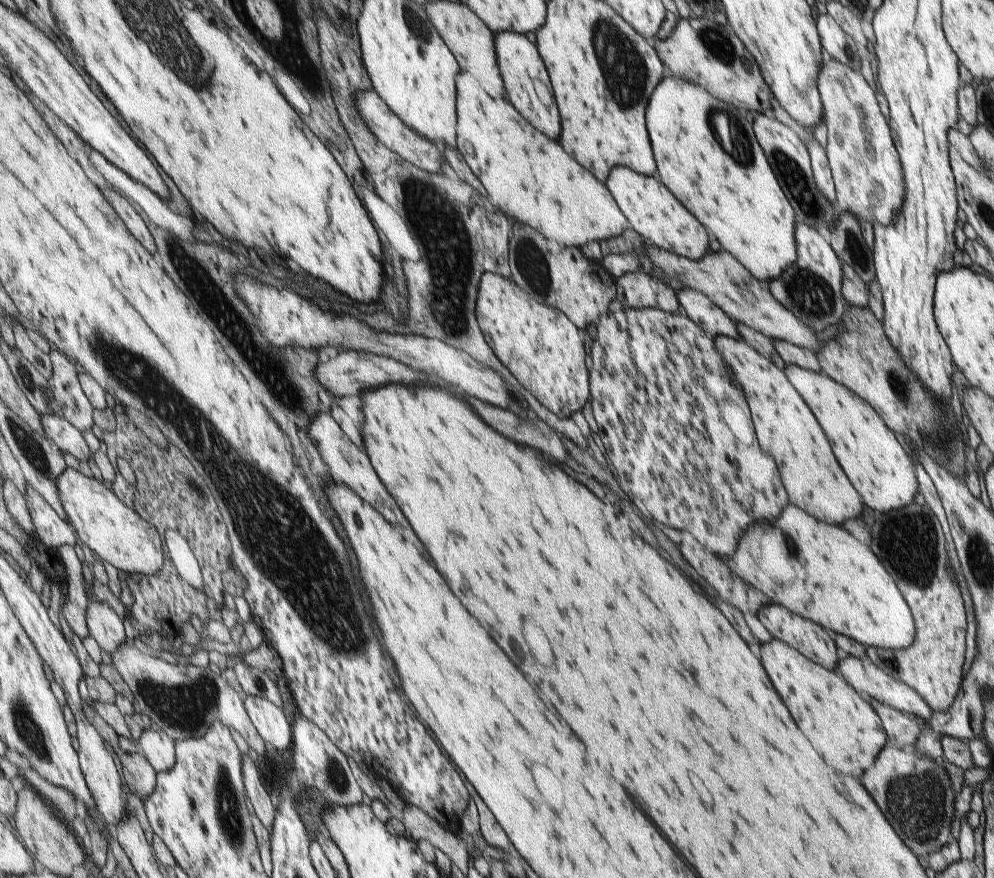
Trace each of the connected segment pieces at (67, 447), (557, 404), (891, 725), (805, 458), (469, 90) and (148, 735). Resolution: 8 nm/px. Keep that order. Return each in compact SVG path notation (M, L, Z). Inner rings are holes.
M40 413L40 416L42 416L44 434L64 453L73 454L84 462L88 462L94 456L88 446L88 441L84 438L84 432L74 426L70 420L53 414Z
M486 272L477 296L477 322L498 360L540 404L563 419L585 408L588 370L582 336L564 312L535 302L511 278Z
M868 696L868 703L882 720L883 728L887 739L896 748L906 748L915 746L916 740L920 735L920 728L916 722L916 716L910 712L900 712L888 704L882 704Z
M716 336L713 338L718 352L722 354L726 366L730 366L730 380L740 386L745 393L746 400L749 401L750 412L754 420L754 428L758 434L761 448L770 454L776 462L777 468L781 470L782 484L786 484L786 492L790 492L790 502L798 508L806 508L810 516L818 516L818 520L828 522L828 524L842 524L844 520L858 518L864 510L862 498L854 490L854 486L846 477L844 470L840 467L834 457L830 442L826 439L818 420L798 394L798 390L790 384L790 380L784 376L784 372L768 358L758 354L754 348L746 344L744 338L734 340L728 336Z
M465 71L457 76L456 86L457 150L482 184L486 178L498 180L498 200L506 204L500 208L508 216L532 226L558 245L580 249L588 242L608 240L628 230L628 220L605 183L594 180L594 174L574 162L558 142L534 130L506 98L491 98Z
M146 728L140 741L140 747L146 757L154 764L154 768L160 772L170 772L176 767L176 741L164 730L151 730Z

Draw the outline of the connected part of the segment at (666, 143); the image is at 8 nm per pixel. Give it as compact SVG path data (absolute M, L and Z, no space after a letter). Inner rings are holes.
M666 74L662 88L654 92L654 104L650 104L650 134L654 136L653 156L657 165L657 177L682 202L682 206L716 237L724 251L736 257L757 280L767 282L781 280L796 258L796 212L788 203L776 176L770 167L762 146L757 142L753 123L758 112L737 109L713 99L706 89L694 82L686 82L678 76ZM733 140L744 148L745 159L738 160Z

